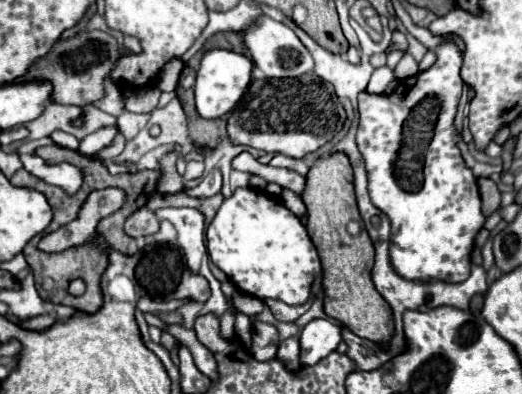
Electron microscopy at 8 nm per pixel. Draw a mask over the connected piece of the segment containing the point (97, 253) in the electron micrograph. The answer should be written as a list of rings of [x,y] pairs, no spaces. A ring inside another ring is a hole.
[[[29,241],[23,249],[23,255],[35,275],[35,281],[37,281],[37,261],[39,261],[39,283],[37,285],[37,291],[39,295],[45,299],[45,301],[53,301],[53,303],[63,303],[63,305],[69,305],[73,309],[81,309],[81,311],[87,311],[87,313],[95,313],[99,307],[101,307],[101,287],[99,287],[99,279],[103,275],[103,271],[107,269],[109,265],[109,257],[107,253],[97,247],[95,243],[85,243],[85,245],[79,245],[79,247],[71,247],[71,249],[65,249],[61,253],[53,253],[53,255],[47,255],[47,257],[41,257],[43,253],[37,249],[37,241]],[[73,279],[83,279],[85,285],[87,285],[87,291],[83,297],[73,297],[73,295],[67,295],[67,287]]]

